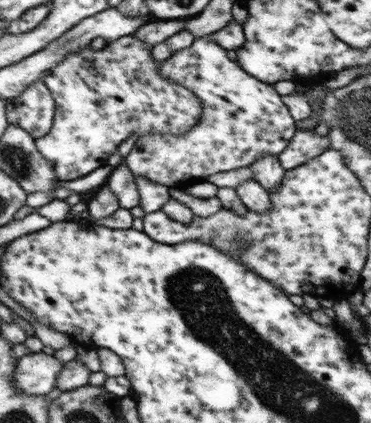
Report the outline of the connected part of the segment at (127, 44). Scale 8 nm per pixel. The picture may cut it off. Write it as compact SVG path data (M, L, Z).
M132 34L107 43L103 49L93 49L88 45L79 51L70 51L59 65L51 69L52 74L43 76L55 101L56 112L51 129L45 135L34 138L34 142L39 153L52 163L58 179L79 179L97 167L105 167L111 153L133 134L137 139L147 134L186 134L196 127L202 116L203 103L182 84L159 75L158 67L162 63L152 57L150 45Z

